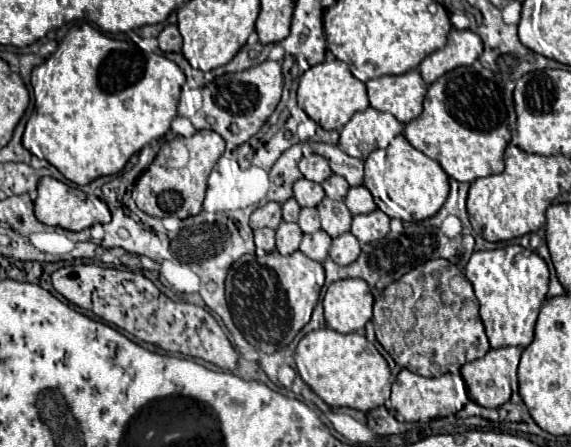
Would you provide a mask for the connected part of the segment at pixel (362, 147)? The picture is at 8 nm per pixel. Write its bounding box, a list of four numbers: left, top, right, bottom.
[339,107,403,159]

